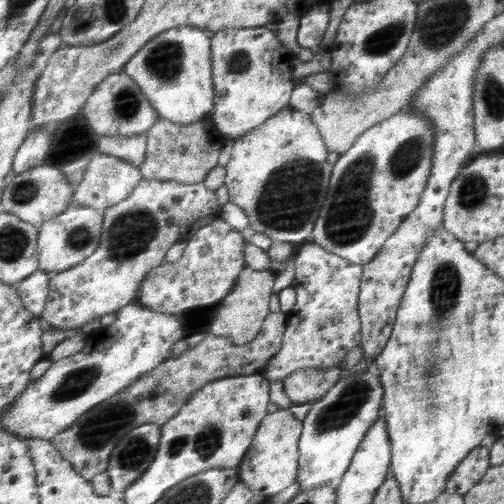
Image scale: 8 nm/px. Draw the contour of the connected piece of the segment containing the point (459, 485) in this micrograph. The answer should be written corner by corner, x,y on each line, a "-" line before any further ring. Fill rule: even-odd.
476,446
466,454
464,461
454,469
448,481
445,482
445,492
466,495
478,482
485,477
486,470
492,467
491,450
484,446

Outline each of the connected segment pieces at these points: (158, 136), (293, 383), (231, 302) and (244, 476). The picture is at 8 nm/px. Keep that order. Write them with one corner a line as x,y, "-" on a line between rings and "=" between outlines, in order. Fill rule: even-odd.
160,116
149,133
149,153
146,154
146,162
141,169
145,178
150,180
204,183
209,174
220,166
220,154
228,142
227,136
218,128
213,117
184,125
=
306,367
289,374
283,380
284,392
293,404
313,403
321,400
337,384
343,371
338,367
=
252,267
242,269
234,291
214,310
209,321
210,332
216,336
230,338
238,346
246,346
248,342
253,342
261,332
265,318
272,312
269,301
272,300
273,276
273,271
254,270
=
278,409
262,422
257,437
253,438
249,453
238,466
239,482
247,484
257,496
268,496
282,492
299,478
298,466
300,465
300,432
303,422
292,418
289,409

